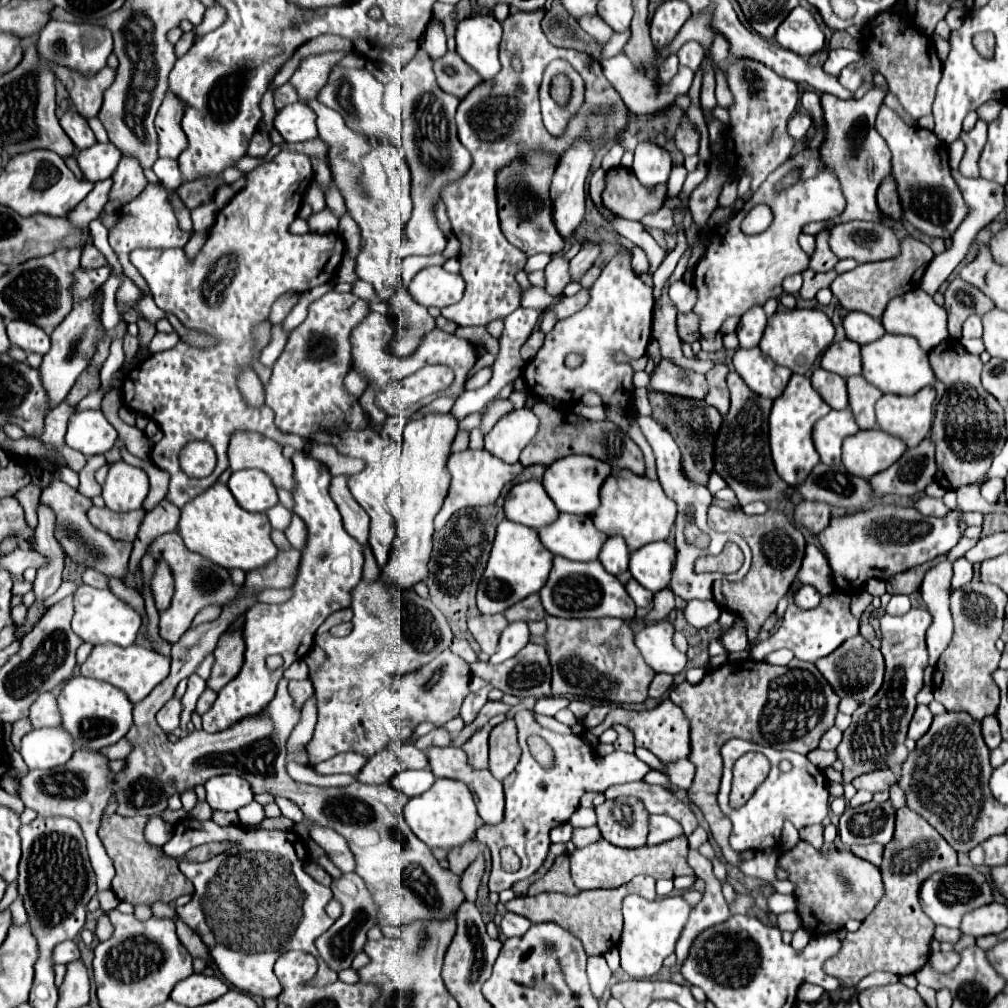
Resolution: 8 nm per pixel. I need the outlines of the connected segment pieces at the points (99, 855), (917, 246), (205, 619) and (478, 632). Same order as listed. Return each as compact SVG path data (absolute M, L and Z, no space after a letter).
M77 751L75 757L55 769L47 769L47 771L29 771L19 785L19 797L25 803L25 807L35 809L39 815L49 817L49 815L63 815L63 817L71 817L75 819L81 829L83 835L87 839L87 849L89 849L89 857L91 857L91 865L93 871L97 875L97 889L111 889L111 881L115 875L113 869L113 861L109 859L107 851L103 849L99 837L97 837L97 827L103 815L103 809L109 803L111 797L111 789L109 789L109 767L107 767L107 759L99 753L89 753L89 751Z
M901 237L901 253L897 257L885 259L885 261L875 261L875 263L865 263L859 265L853 271L837 275L837 279L831 283L831 291L835 299L847 309L847 311L863 311L875 319L881 319L887 303L903 293L909 293L911 289L917 289L921 283L921 277L933 259L931 247L925 243L913 239L913 237Z
M210 605L207 609L203 609L197 617L195 617L195 621L191 623L191 625L201 625L201 623L209 623L209 621L215 621L217 617L219 617L221 613L221 607L217 605Z
M477 615L477 617L469 617L467 625L471 635L479 643L481 651L493 655L497 649L499 635L507 625L507 619L503 615Z

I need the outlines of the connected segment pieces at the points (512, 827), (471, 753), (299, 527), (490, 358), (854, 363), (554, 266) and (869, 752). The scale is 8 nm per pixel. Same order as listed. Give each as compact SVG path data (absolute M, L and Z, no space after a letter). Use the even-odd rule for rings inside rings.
M523 709L515 713L517 729L519 729L519 745L523 749L521 761L517 763L515 771L503 781L505 787L505 817L499 825L483 825L477 829L477 839L491 849L493 855L493 869L489 877L489 891L501 893L503 889L513 887L513 883L527 879L533 875L541 863L547 857L549 851L549 831L557 825L563 825L569 821L569 817L575 813L579 807L579 799L585 793L603 793L611 785L621 785L621 783L631 783L631 781L643 781L643 777L651 771L647 763L635 757L635 753L625 753L625 751L613 751L611 755L597 755L593 747L589 747L581 735L569 733L561 735L555 733L547 727L541 727L535 719L533 713ZM529 735L539 735L547 741L547 745L555 753L555 765L551 769L543 769L537 759L531 755L527 737ZM503 847L511 847L519 859L521 859L521 869L517 873L507 873L501 867L499 851Z
M483 727L479 731L475 731L475 735L463 745L469 763L477 769L485 769L487 767L487 737L489 737L489 729Z
M293 515L291 517L291 523L289 527L285 529L285 535L289 539L289 543L295 547L295 549L303 549L303 543L305 543L305 527L303 527L303 521Z
M486 352L484 355L482 355L477 363L473 366L473 369L471 369L471 371L469 371L469 373L467 374L467 377L466 377L466 381L465 383L477 372L479 371L479 369L482 369L483 367L486 367L486 366L492 366L494 361L496 359L496 355L493 355L489 352Z
M851 339L833 343L821 357L821 367L825 371L837 373L843 379L861 373L861 347Z
M555 255L549 265L545 267L545 291L553 297L559 297L565 285L571 283L569 275L569 261L563 255Z
M911 607L905 615L883 615L881 617L881 653L885 657L885 681L881 689L875 693L875 697L859 707L853 713L853 721L847 731L843 731L843 741L837 747L837 755L843 761L843 785L851 783L857 775L875 771L875 769L887 769L901 765L907 759L907 747L905 747L905 737L907 737L907 727L915 711L915 695L923 687L923 669L927 667L927 647L925 647L925 631L933 623L931 613L921 607Z

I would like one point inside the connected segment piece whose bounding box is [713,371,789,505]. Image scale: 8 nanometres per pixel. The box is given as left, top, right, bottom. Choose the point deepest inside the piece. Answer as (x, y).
(742, 457)

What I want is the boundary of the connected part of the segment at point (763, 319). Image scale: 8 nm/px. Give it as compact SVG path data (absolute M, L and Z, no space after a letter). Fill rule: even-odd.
M753 305L747 313L743 313L737 327L739 347L745 347L745 349L757 347L763 337L765 325L767 325L767 315L763 311L763 305Z

